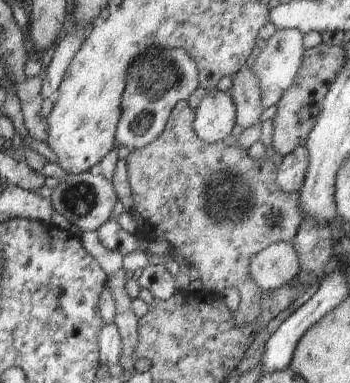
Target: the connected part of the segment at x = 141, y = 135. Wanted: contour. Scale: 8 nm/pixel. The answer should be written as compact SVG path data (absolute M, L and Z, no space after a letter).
M150 47L145 53L132 61L126 74L126 87L121 97L121 116L116 128L118 146L132 149L143 148L154 141L167 124L167 119L179 101L187 101L192 92L200 86L196 62L183 49L163 49Z

